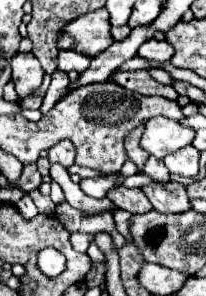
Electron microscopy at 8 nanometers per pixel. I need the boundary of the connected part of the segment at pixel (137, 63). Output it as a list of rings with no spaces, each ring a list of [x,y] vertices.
[[[134,57],[130,60],[127,60],[124,64],[122,64],[117,70],[115,70],[111,76],[119,71],[131,71],[131,70],[148,70],[150,68],[154,68],[154,66],[147,60],[141,57]]]

